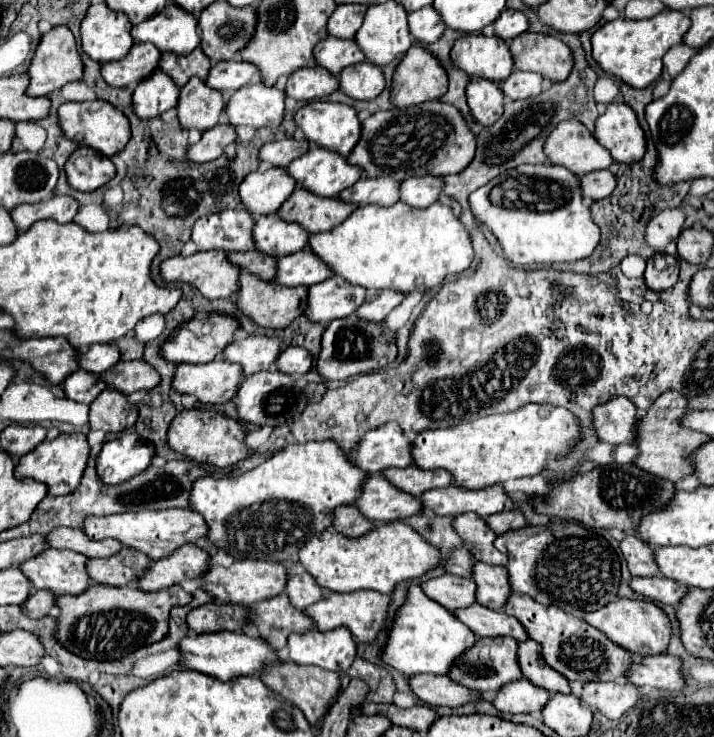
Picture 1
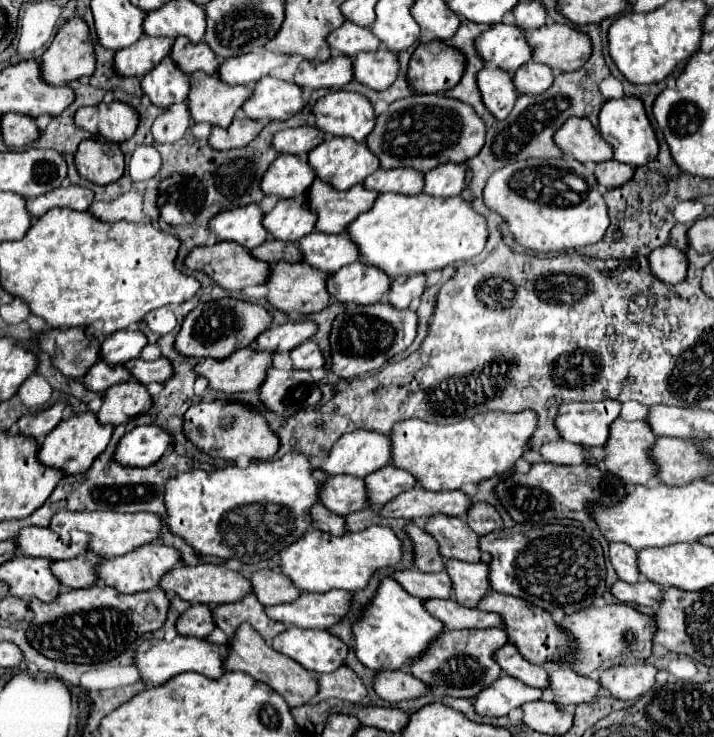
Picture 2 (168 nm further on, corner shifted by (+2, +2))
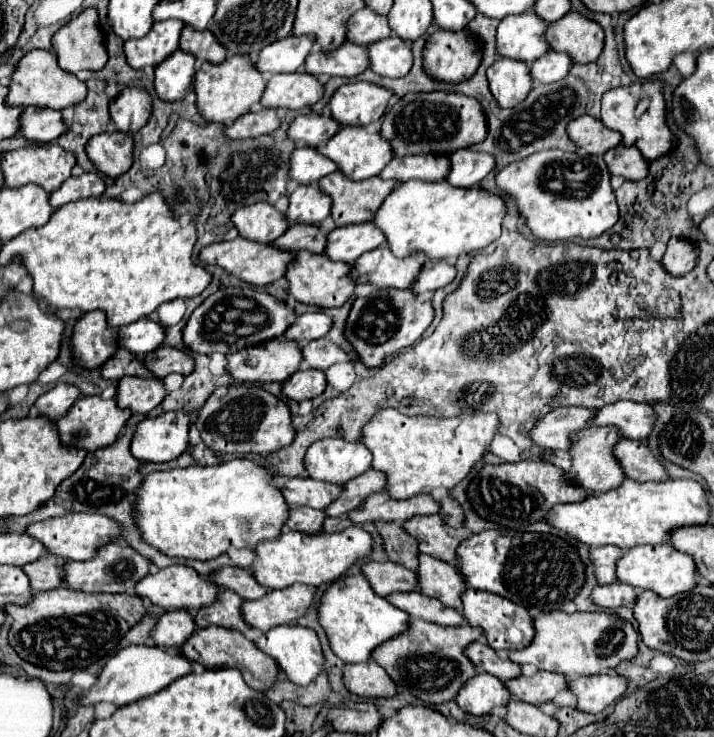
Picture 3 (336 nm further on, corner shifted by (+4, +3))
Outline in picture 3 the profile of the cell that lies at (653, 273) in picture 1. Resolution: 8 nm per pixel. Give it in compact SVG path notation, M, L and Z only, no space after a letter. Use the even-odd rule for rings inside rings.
M672 237L662 257L662 267L674 277L682 277L688 271L692 271L692 267L696 265L696 257L698 257L698 249L694 243Z

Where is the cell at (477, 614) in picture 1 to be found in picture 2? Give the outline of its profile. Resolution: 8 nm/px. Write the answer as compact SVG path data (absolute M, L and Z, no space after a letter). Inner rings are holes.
M452 598L448 600L424 600L424 608L436 616L444 628L492 628L492 626L504 626L500 624L500 616L480 612L478 608L464 608L456 604Z

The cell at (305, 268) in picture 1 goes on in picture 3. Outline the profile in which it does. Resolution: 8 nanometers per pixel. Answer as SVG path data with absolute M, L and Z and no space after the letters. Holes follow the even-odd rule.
M356 223L338 227L332 233L328 233L324 253L332 261L352 265L362 253L384 245L384 241L386 237L374 223Z

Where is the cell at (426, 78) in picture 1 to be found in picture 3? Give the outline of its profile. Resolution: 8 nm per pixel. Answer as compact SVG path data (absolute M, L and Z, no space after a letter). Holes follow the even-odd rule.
M436 31L432 33L430 41L424 45L424 71L428 77L434 81L444 81L444 83L460 83L474 75L474 71L480 65L482 53L480 49L470 43L468 39L474 39L468 31Z

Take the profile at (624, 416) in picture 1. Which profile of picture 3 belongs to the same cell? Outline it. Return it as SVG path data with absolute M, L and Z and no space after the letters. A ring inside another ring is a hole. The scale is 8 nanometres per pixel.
M556 407L532 429L532 439L538 447L558 451L570 449L572 433L582 431L592 423L596 409L586 407Z

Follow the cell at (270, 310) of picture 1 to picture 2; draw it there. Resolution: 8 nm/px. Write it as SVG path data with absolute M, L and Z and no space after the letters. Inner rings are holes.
M276 262L272 264L272 272L270 272L270 278L268 278L268 302L294 316L294 314L316 314L316 312L322 312L328 304L330 304L330 294L326 290L326 282L328 282L328 272L320 272L316 268L312 268L310 264L304 264L304 262Z

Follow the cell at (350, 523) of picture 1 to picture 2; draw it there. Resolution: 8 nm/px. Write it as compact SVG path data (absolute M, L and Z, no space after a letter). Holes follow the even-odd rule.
M314 504L310 508L310 516L312 516L312 526L316 530L336 534L336 536L342 536L346 532L344 530L344 520L340 516L336 516L334 512L328 512L322 504Z

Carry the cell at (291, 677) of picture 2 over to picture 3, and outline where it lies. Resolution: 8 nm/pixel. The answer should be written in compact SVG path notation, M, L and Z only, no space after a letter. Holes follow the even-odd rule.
M224 627L198 629L184 643L184 647L180 647L180 651L188 659L192 659L196 663L202 663L206 669L218 669L218 667L234 667L234 669L238 669L242 673L244 681L250 687L254 687L256 691L270 689L282 675L278 671L274 659L270 659L270 655L264 655L262 651L258 651L258 647L254 647L254 641L248 641L240 631L234 631L234 629L224 629Z

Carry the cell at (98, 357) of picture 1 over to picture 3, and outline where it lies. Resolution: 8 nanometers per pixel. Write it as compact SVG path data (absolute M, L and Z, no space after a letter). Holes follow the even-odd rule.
M138 319L138 323L130 323L118 333L118 347L126 349L134 355L146 355L158 349L164 341L164 327L154 323L152 319Z

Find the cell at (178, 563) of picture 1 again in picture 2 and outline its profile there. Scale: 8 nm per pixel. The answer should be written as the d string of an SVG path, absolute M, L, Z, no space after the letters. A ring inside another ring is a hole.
M150 542L144 546L134 548L132 552L118 556L118 558L106 558L96 566L96 578L100 584L116 588L122 594L136 594L136 592L146 592L158 586L160 578L172 570L174 566L178 566L182 560L178 556L178 552L170 546L164 546L160 542Z

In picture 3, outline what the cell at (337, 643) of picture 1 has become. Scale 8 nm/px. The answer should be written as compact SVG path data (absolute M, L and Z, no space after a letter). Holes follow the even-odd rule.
M280 625L280 627L274 627L268 633L264 633L256 641L256 647L260 651L264 651L266 655L274 657L278 661L282 673L298 685L308 685L312 679L316 679L318 673L324 671L324 653L322 653L322 645L320 645L320 639L314 629L300 627L300 625Z

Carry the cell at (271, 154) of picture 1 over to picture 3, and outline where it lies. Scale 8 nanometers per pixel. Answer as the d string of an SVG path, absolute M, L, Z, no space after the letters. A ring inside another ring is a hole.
M308 113L308 115L298 115L290 123L286 135L290 135L290 139L298 145L302 143L308 147L318 147L322 145L322 141L328 141L336 131L338 123L334 119Z

